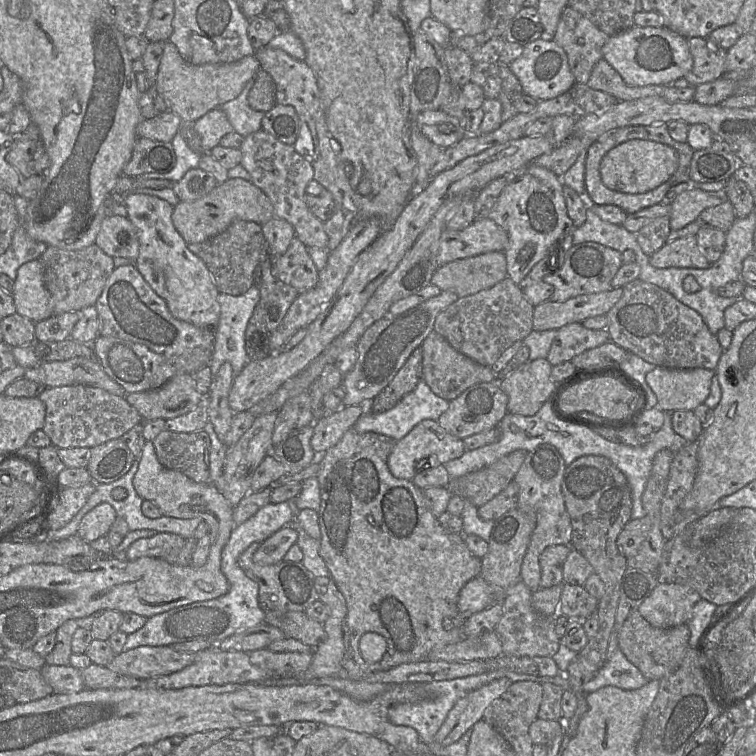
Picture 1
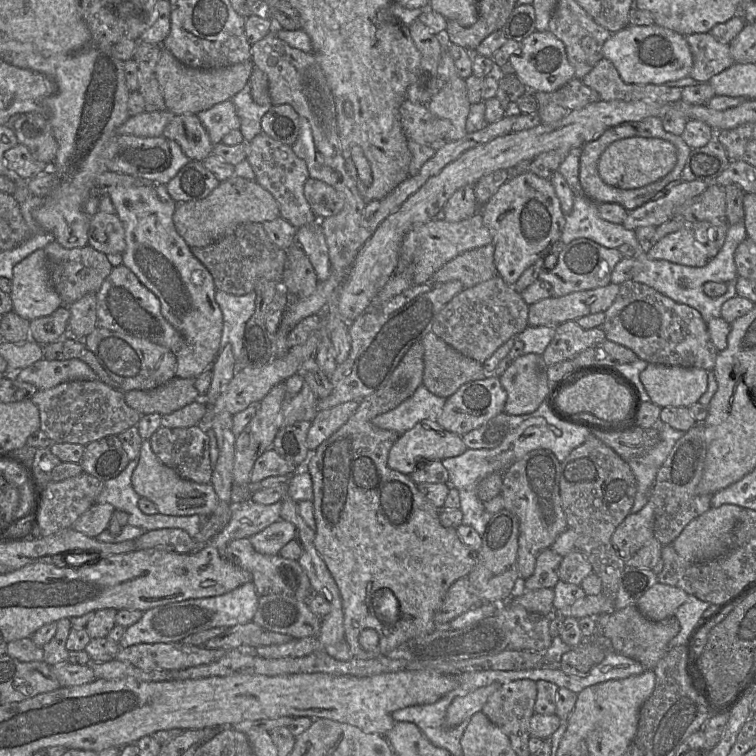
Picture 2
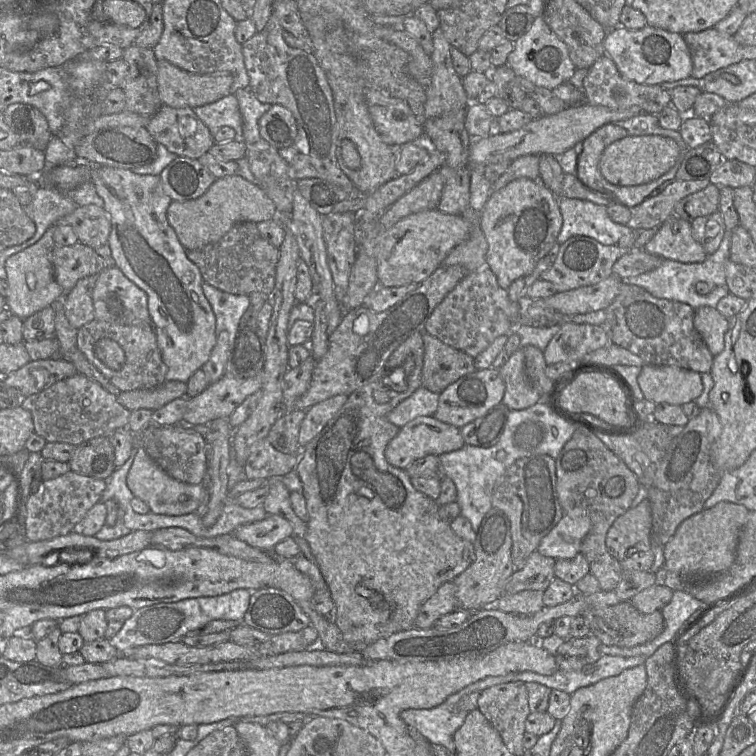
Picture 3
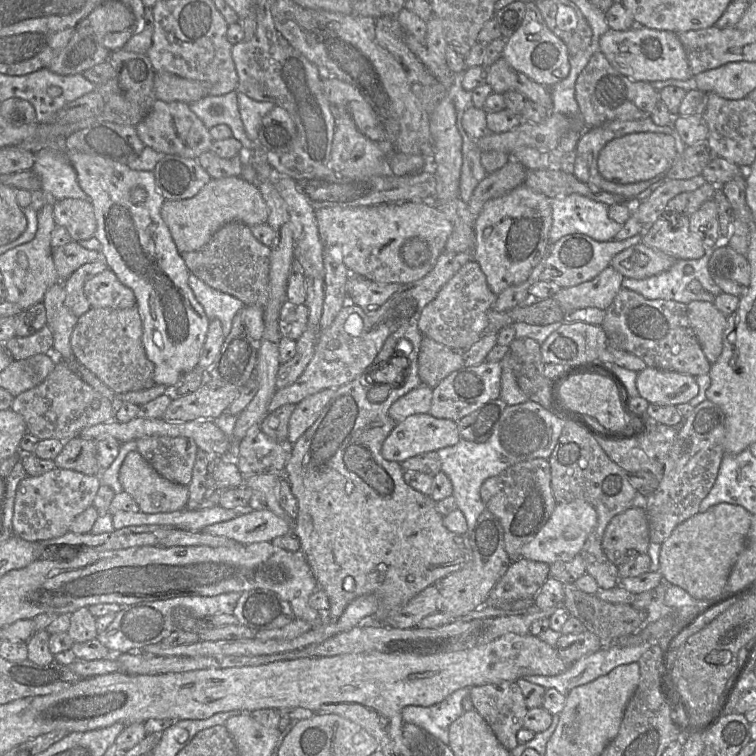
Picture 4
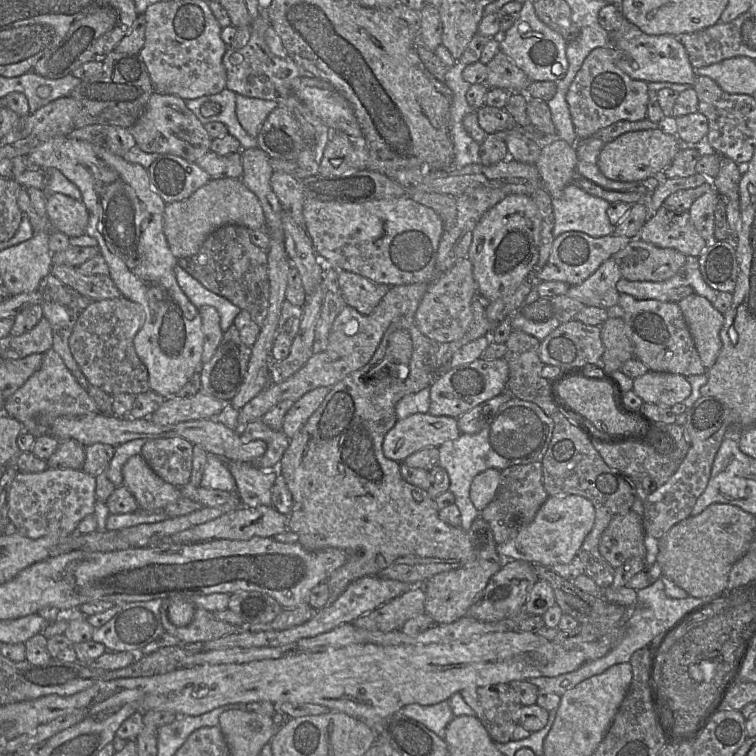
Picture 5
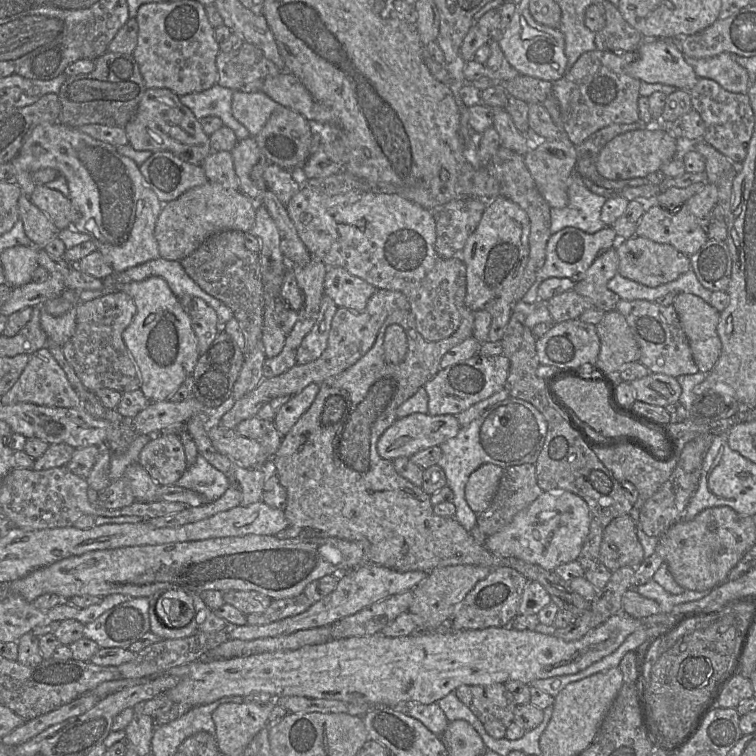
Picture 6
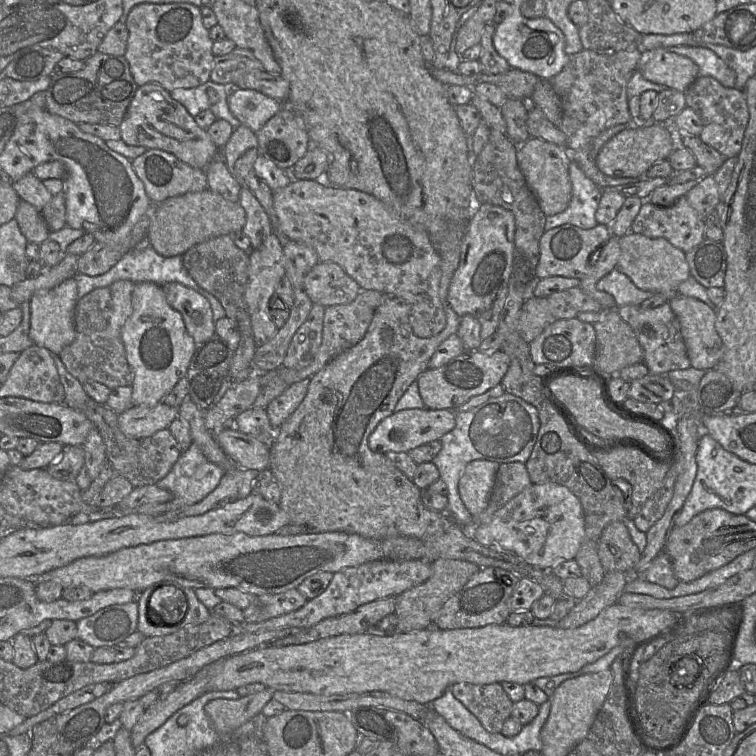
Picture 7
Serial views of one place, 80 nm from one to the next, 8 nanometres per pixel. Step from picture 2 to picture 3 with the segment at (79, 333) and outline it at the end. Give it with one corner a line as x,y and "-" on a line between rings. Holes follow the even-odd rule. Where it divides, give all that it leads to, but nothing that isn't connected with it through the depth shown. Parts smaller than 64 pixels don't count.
98,275
80,279
76,285
64,294
64,309
69,323
80,329
95,319
92,291

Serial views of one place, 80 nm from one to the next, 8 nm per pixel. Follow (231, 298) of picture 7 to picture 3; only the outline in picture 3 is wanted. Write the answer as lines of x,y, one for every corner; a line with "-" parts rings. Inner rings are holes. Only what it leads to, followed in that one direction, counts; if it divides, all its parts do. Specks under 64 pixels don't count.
240,222
235,224
219,241
203,248
186,250
186,256
190,261
197,265
204,282
221,291
248,296
254,292
272,295
275,285
279,250
262,237
257,228
257,224
254,222

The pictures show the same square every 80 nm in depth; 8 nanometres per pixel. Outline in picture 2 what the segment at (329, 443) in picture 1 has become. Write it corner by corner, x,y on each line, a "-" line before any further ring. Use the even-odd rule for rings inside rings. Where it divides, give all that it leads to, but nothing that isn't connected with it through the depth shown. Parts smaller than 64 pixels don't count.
349,401
329,409
319,410
311,422
307,435
307,448
314,452
316,448
342,427
356,412
358,401

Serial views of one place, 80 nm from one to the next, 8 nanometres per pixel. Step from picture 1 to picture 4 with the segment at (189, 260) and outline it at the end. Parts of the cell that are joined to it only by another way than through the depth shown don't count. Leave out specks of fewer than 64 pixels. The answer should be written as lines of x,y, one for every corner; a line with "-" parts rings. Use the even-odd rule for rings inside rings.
71,150
66,153
76,171
79,186
93,205
97,224
94,237
101,244
101,258
135,295
136,308
143,321
142,342
148,359
154,364
154,382
173,391
187,372
198,367
210,319
189,286
191,272
162,219
161,208
166,200
157,190
154,173
133,170
128,165
100,156

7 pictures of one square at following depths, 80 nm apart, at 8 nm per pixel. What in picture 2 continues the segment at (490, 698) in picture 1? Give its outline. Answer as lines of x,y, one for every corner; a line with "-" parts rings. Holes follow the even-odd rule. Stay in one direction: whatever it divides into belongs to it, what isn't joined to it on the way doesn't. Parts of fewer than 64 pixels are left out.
493,683
489,686
476,689
463,697
456,698
449,706
445,727
455,728
465,720
469,720
475,713
482,711
488,698
501,687
501,683

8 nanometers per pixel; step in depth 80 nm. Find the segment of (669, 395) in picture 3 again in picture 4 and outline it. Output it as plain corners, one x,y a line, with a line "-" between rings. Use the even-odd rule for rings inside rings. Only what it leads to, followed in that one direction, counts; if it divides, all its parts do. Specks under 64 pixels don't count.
647,366
636,377
639,395
651,404
688,403
699,393
696,378
689,374

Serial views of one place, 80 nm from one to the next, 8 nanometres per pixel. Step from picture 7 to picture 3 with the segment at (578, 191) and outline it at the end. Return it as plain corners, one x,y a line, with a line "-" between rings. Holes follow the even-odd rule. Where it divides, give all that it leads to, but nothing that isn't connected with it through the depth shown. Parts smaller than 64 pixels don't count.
559,197
558,206
563,219
562,227
557,237
558,244
562,244
573,236
587,236
603,245
616,245
622,236
633,232
627,224
614,222
607,214
607,206
568,197

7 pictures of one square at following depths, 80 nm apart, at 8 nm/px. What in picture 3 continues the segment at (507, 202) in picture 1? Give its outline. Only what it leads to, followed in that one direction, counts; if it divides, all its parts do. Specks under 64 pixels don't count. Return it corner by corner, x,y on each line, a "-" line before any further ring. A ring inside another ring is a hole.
516,179
505,187
492,191
480,211
480,228
487,240
486,265
495,274
499,286
507,289
516,279
529,274
539,260
554,251
554,245
563,223
558,197
540,180

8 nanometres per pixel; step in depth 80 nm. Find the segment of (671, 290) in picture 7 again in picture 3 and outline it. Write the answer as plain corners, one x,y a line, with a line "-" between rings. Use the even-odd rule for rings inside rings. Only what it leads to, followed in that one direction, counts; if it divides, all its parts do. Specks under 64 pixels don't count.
631,248
614,263
612,272
621,280
638,276
656,269
663,259
648,253
644,248

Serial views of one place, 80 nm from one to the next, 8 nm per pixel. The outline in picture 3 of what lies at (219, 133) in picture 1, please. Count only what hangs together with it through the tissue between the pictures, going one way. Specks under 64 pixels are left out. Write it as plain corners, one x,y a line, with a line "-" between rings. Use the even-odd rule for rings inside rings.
229,94
215,102
193,108
198,118
209,129
212,137
221,127
228,126
235,130
235,139
243,141
243,121
238,100

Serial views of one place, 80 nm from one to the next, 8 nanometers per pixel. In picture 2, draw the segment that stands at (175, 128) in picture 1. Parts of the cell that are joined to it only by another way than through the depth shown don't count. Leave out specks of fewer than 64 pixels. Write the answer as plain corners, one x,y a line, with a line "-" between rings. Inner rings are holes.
170,111
147,112
130,116
118,129
118,134
128,134
139,137
163,136
166,125
172,120
174,114

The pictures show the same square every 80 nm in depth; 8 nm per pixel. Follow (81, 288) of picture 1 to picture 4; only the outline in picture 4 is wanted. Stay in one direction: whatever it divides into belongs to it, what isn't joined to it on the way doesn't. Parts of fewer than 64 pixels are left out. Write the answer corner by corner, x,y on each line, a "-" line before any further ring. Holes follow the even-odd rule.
75,241
54,248
52,255
60,281
67,280
82,265
101,259
100,252
88,250

